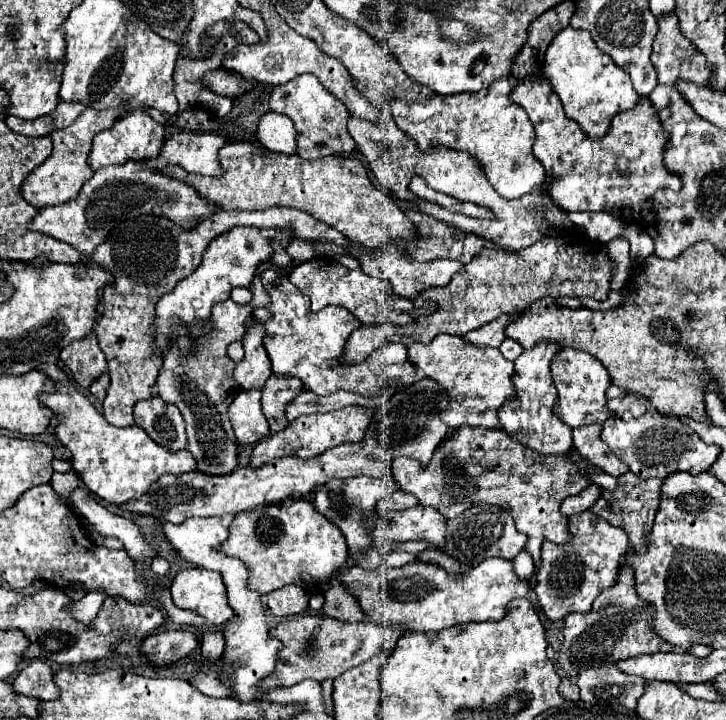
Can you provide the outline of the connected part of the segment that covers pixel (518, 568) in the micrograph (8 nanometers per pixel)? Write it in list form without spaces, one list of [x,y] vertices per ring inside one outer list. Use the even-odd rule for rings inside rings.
[[[521,552],[517,558],[513,558],[513,570],[517,574],[517,578],[527,580],[533,576],[533,560],[529,558],[529,554]]]

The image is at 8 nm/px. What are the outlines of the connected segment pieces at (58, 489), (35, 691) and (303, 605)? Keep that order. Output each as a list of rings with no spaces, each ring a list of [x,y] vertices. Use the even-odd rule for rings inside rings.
[[[73,470],[67,472],[67,474],[53,474],[51,486],[53,486],[55,494],[61,498],[61,502],[65,502],[67,506],[71,506],[71,500],[69,500],[71,494],[69,492],[79,486],[79,478],[77,478],[77,474]]]
[[[31,660],[19,676],[13,680],[13,690],[23,696],[33,696],[37,700],[55,700],[59,690],[53,682],[51,668],[41,660]]]
[[[289,584],[289,586],[283,586],[281,590],[267,594],[267,608],[271,610],[271,614],[279,618],[297,616],[297,614],[307,612],[309,594],[301,586]]]

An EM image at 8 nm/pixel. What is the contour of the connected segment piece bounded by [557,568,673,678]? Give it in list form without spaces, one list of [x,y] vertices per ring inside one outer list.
[[[621,568],[617,584],[605,592],[601,592],[593,608],[585,614],[567,614],[563,628],[563,644],[559,650],[557,666],[567,678],[575,678],[579,672],[587,668],[601,668],[609,664],[617,664],[621,660],[633,658],[637,654],[655,654],[655,652],[671,652],[673,646],[661,640],[659,634],[653,634],[649,622],[653,618],[653,608],[649,602],[641,602],[637,594],[633,594],[633,574]]]

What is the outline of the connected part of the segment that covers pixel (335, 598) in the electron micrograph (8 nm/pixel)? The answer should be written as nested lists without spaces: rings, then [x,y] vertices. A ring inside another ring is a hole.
[[[339,582],[331,584],[331,590],[325,592],[325,604],[321,614],[327,618],[337,618],[341,622],[363,622],[365,614],[357,606],[357,600],[343,588]]]

